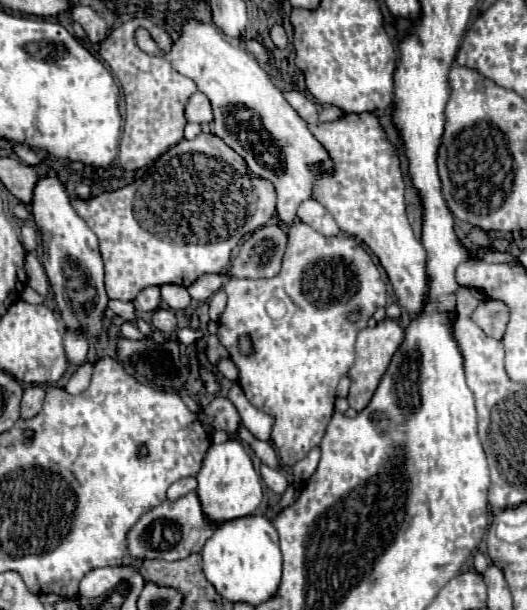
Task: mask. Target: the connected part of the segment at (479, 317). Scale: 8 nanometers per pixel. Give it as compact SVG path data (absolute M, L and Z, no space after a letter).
M485 299L479 303L471 319L485 331L485 335L501 341L509 321L509 307L503 301Z

